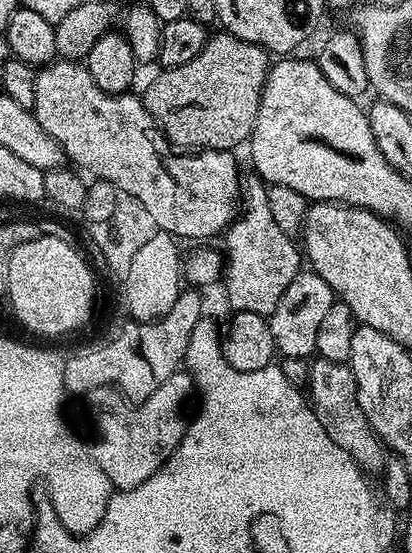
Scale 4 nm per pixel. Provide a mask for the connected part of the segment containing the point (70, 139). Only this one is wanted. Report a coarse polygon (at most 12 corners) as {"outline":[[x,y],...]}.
{"outline":[[87,65],[37,73],[32,110],[73,167],[134,196],[177,240],[242,205],[231,150],[162,160],[132,92]]}

